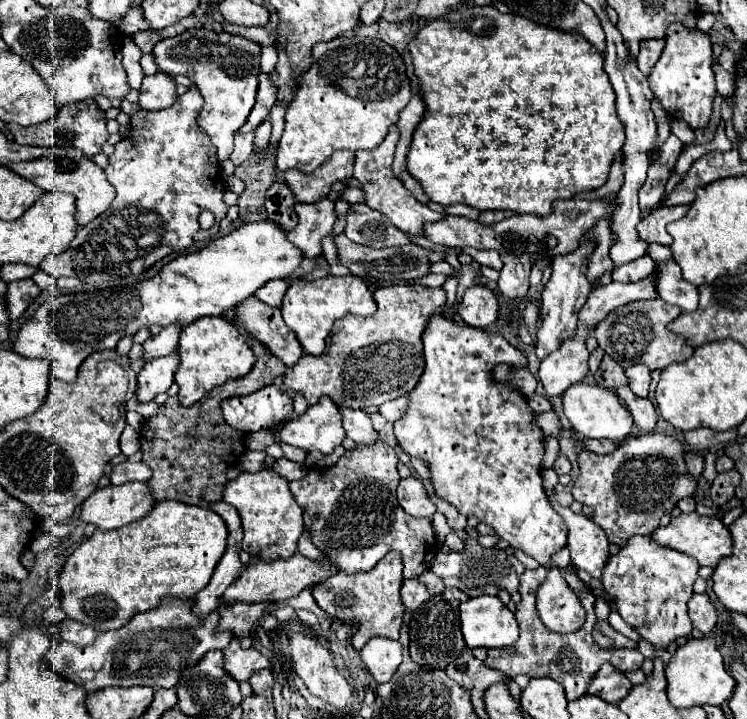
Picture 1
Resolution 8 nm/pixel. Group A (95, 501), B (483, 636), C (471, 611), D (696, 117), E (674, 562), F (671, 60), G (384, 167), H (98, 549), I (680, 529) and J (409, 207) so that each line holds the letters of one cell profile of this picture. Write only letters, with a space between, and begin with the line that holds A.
A
B C
D F
E
G J
H
I

